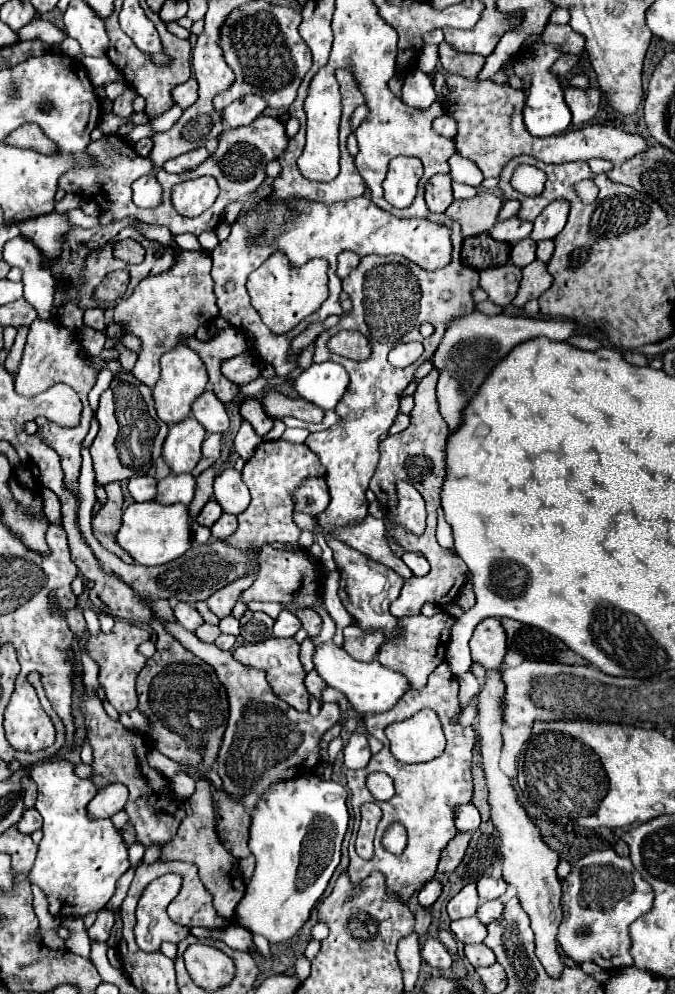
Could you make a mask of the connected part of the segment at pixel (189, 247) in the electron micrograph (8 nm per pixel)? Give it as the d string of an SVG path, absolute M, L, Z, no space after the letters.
M179 235L179 237L173 237L173 239L175 239L175 243L183 251L197 251L197 249L201 249L201 245L199 245L199 241L197 241L195 235Z

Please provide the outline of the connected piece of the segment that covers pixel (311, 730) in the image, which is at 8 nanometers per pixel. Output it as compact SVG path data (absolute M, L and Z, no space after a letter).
M169 623L167 629L175 639L181 641L185 649L211 665L221 685L225 685L229 701L229 721L217 757L217 773L223 781L231 781L231 797L235 801L241 801L247 793L253 791L253 783L255 793L265 793L273 783L301 775L301 769L303 775L307 775L317 763L317 743L321 735L341 717L339 703L323 703L317 717L313 717L311 713L299 713L273 695L263 671L241 665L239 661L235 661L231 651L221 651L211 643L199 641L179 623Z

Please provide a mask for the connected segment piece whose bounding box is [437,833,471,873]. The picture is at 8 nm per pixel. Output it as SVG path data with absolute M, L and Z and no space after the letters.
M457 833L449 841L449 845L441 851L441 861L439 861L437 873L451 873L451 871L455 871L455 867L461 863L461 859L465 855L469 839L471 839L471 833Z

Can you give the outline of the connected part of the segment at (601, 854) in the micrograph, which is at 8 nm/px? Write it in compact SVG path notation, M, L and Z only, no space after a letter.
M613 849L593 851L573 865L561 885L563 921L557 933L561 949L573 961L593 961L607 971L631 967L629 925L653 905L653 889L641 879L631 859L619 857Z

